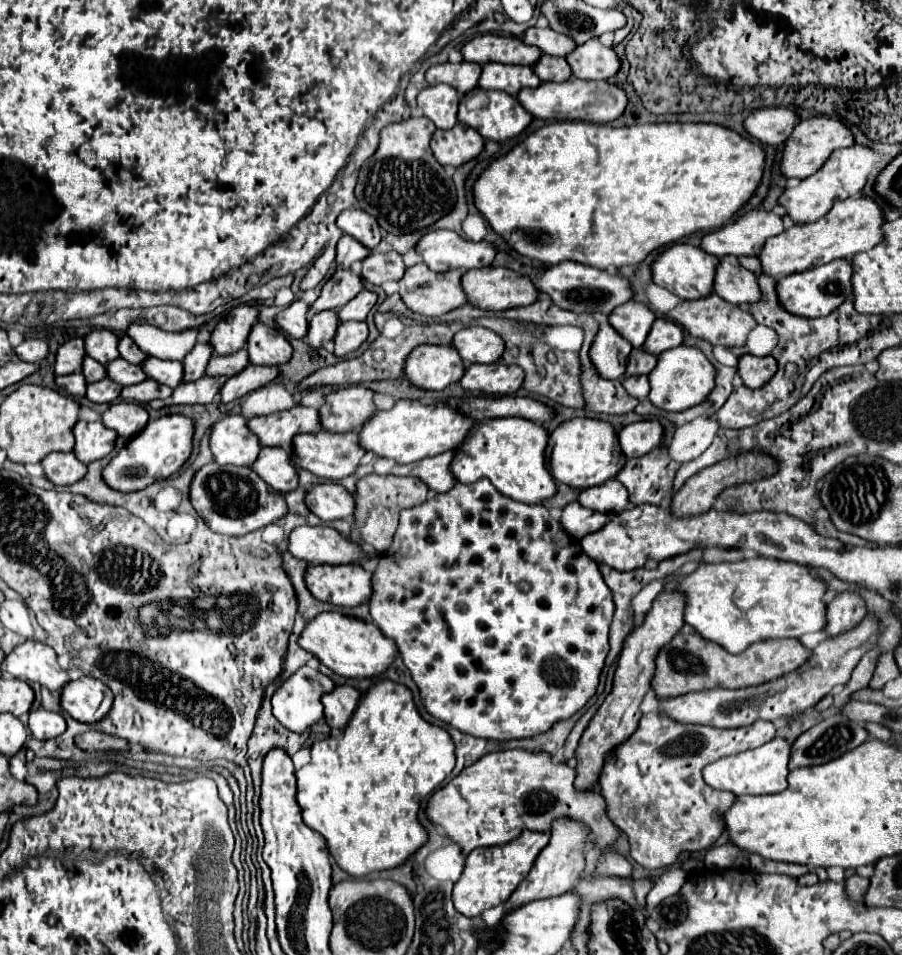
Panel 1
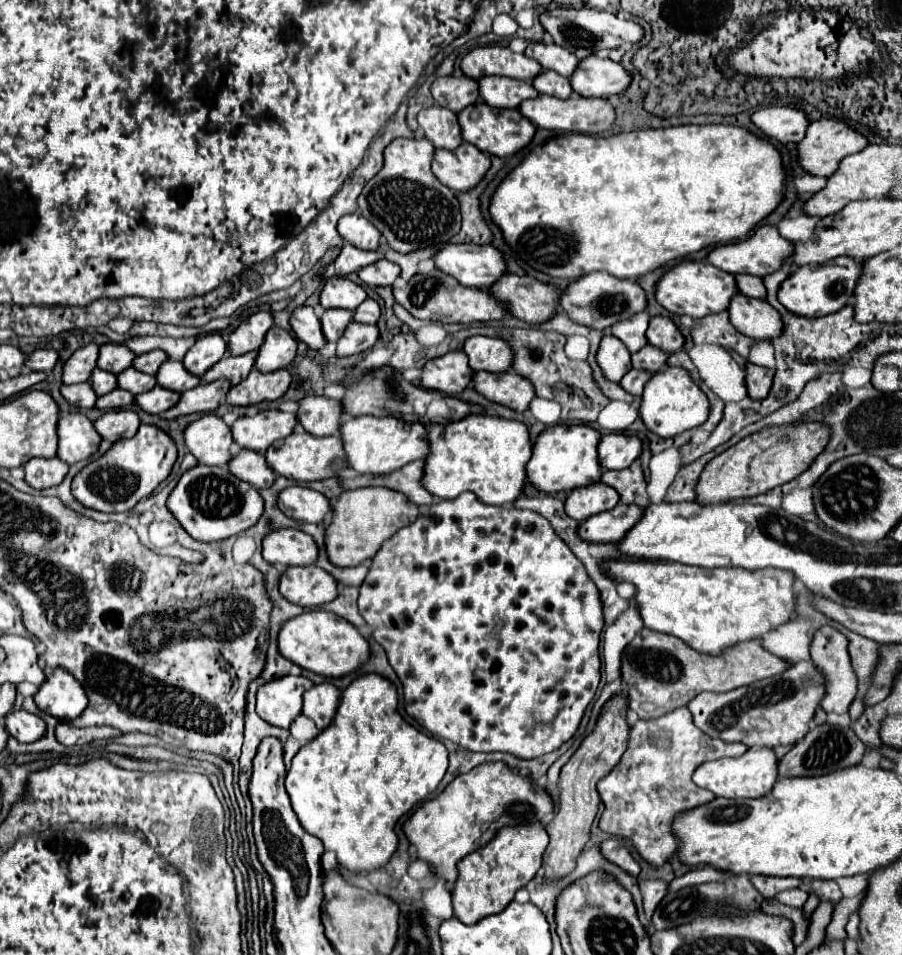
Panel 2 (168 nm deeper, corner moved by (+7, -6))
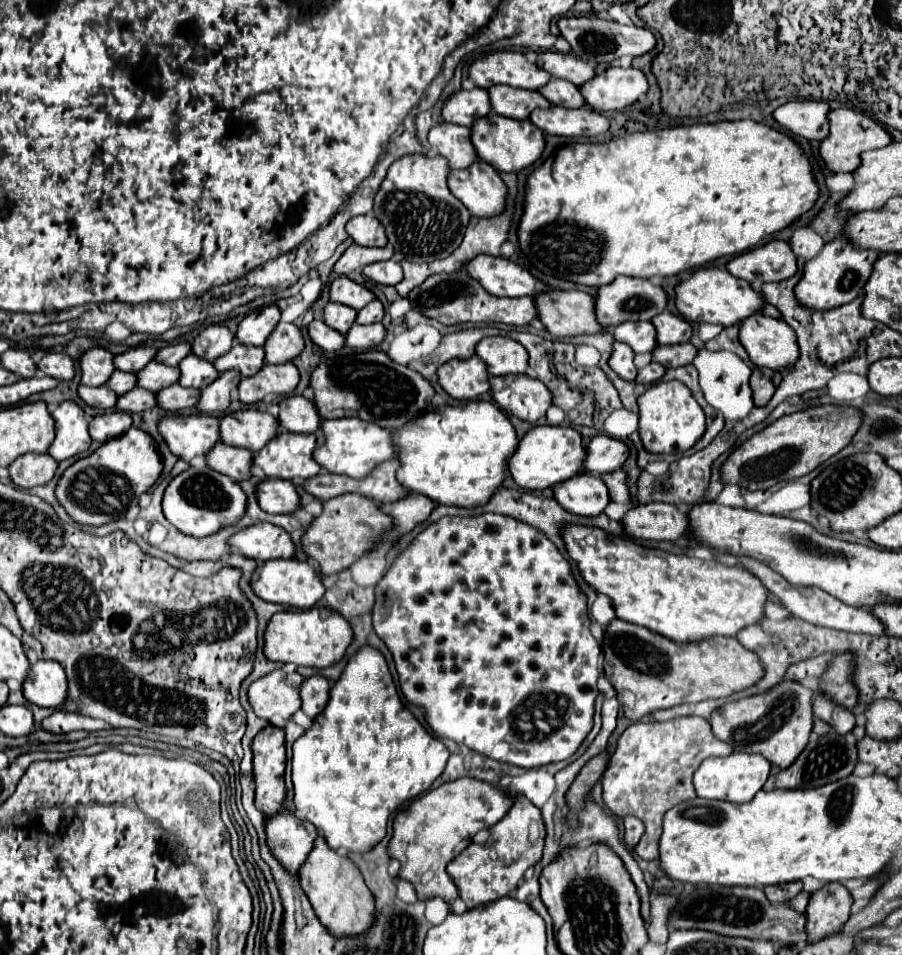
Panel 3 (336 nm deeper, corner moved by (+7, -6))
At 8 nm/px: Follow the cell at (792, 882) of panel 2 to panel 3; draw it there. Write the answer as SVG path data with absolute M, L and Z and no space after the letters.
M789 882L787 886L765 886L763 892L771 904L777 904L777 902L789 902L791 898L795 898L801 892L801 888L803 888L801 882Z

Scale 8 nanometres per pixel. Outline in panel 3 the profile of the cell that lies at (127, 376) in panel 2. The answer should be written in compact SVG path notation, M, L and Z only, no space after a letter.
M149 362L145 370L137 372L137 386L147 388L151 392L159 392L179 380L179 368L167 366L161 362Z

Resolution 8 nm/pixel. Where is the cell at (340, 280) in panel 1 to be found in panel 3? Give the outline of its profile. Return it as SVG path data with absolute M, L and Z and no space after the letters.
M337 278L331 282L331 302L339 302L339 304L347 304L355 310L361 310L365 304L369 304L371 300L375 300L375 294L371 290L367 290L365 286L353 282L351 278Z

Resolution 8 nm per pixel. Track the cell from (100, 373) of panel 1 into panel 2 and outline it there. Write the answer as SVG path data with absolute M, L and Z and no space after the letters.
M99 368L93 370L93 374L91 374L91 388L95 390L97 396L103 396L103 394L111 392L115 386L117 386L117 376L115 374L99 370Z

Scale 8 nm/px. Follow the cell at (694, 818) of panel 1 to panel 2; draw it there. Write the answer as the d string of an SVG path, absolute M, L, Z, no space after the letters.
M687 708L673 710L663 718L637 720L631 728L629 748L619 764L597 784L601 802L605 806L599 828L607 834L625 838L633 844L637 854L651 866L661 868L677 850L679 838L671 832L675 814L693 810L711 802L715 794L693 784L691 776L707 760L733 758L747 752L743 742L723 742L705 736L693 722Z

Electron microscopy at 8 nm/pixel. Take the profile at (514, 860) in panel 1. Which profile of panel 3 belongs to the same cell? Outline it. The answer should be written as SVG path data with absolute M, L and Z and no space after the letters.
M507 790L507 794L513 800L511 810L501 818L495 826L489 828L489 838L485 844L471 842L459 856L453 858L453 862L447 866L447 874L451 876L453 884L459 890L461 900L467 904L467 908L475 908L487 902L493 902L495 898L507 896L507 892L515 890L519 886L523 874L527 868L535 866L539 862L543 840L545 840L545 828L541 824L541 834L535 840L535 844L529 840L529 824L533 820L541 820L541 810L535 808L525 796Z

